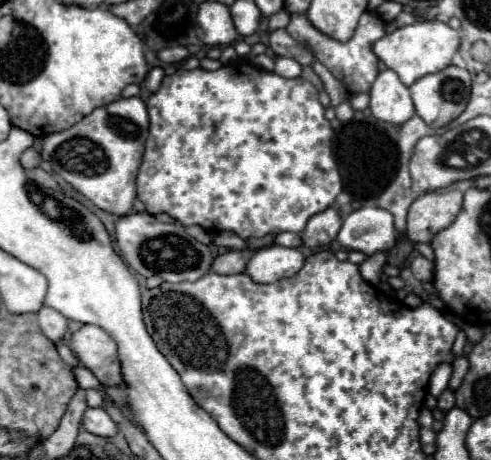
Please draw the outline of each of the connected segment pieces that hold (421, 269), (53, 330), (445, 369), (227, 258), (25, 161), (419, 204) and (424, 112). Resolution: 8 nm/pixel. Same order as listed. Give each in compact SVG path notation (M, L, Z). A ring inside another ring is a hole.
M421 255L415 259L413 269L415 269L417 279L421 279L421 281L429 281L433 277L433 261L429 261L429 259L421 257Z
M43 307L41 311L37 311L37 319L39 319L39 327L43 335L55 345L65 337L67 319L59 311L53 311L51 307Z
M441 363L435 373L431 375L431 381L429 381L429 393L433 397L439 397L443 393L443 389L447 389L447 383L451 379L451 373L453 373L453 367L451 363Z
M243 249L243 251L227 251L223 255L219 255L213 263L213 271L221 273L221 275L231 275L231 273L243 273L249 259L253 257L251 249Z
M25 149L23 155L21 155L21 165L27 167L27 169L33 169L41 163L41 155L35 151L35 149Z
M439 189L417 197L409 207L407 237L415 243L431 243L437 231L453 223L461 209L461 189Z
M449 65L443 71L437 71L437 73L431 73L431 75L425 75L421 79L417 79L409 89L411 89L411 97L413 97L413 103L415 103L417 115L427 125L431 125L435 129L441 129L441 127L449 125L453 119L457 119L463 113L463 109L469 101L471 75L469 75L467 69Z

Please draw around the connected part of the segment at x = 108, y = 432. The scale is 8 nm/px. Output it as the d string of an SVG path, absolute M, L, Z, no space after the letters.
M87 407L83 413L83 427L101 437L113 437L117 433L117 423L109 417L105 407Z

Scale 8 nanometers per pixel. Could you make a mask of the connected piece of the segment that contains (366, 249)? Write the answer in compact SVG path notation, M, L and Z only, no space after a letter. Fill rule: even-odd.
M361 207L343 219L337 241L367 255L389 251L395 245L393 215L381 207Z

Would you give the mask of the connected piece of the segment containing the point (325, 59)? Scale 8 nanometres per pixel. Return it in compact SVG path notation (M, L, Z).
M373 11L363 13L361 19L359 19L357 29L353 33L353 37L349 41L345 41L345 43L337 41L337 39L333 39L333 37L329 37L325 33L321 33L319 29L315 29L305 13L291 13L291 21L289 21L289 25L285 29L287 29L287 33L295 41L307 43L313 49L315 57L345 85L345 89L349 93L367 93L371 89L371 85L373 85L373 81L375 81L375 77L379 73L379 69L377 69L377 55L373 53L371 45L385 35L383 19L377 13L373 13Z

